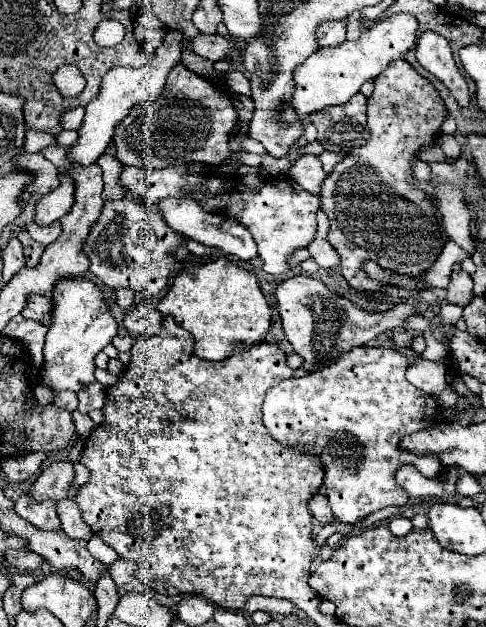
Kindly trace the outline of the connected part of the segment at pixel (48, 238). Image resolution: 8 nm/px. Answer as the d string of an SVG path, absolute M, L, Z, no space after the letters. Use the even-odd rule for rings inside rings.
M55 222L55 224L49 224L49 226L37 226L37 224L27 224L25 226L27 232L31 234L33 240L39 240L41 244L51 244L55 240L59 240L63 228L61 228L61 222Z

